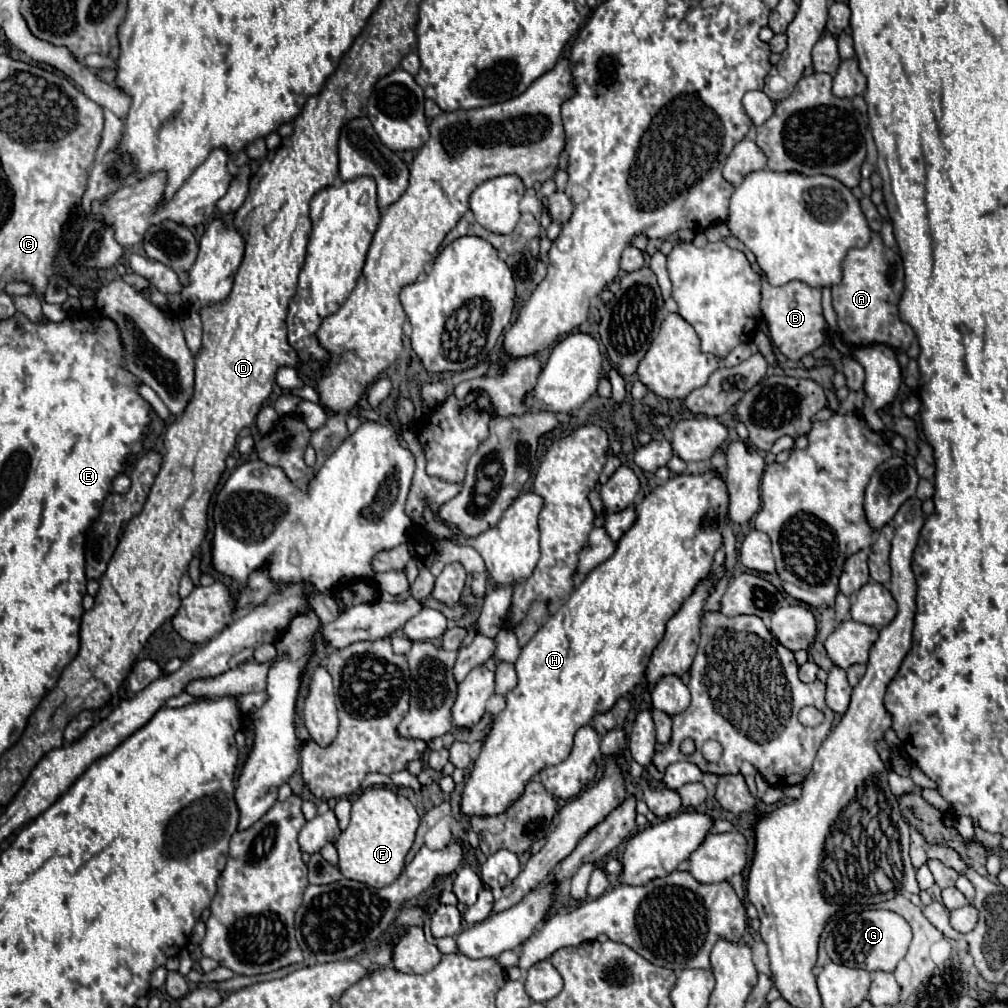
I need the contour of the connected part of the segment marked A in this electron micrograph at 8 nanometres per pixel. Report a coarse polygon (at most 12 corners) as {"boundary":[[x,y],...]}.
{"boundary":[[879,233],[831,291],[849,345],[909,349],[901,255]]}

